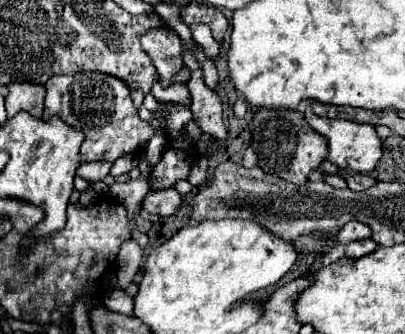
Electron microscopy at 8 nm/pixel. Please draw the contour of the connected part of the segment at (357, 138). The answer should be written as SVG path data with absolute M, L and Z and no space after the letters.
M311 106L305 110L305 120L309 122L309 126L323 134L329 140L329 156L327 160L331 160L333 164L337 164L341 170L349 170L349 172L361 172L367 174L375 168L377 160L381 158L381 140L375 132L375 128L371 124L355 124L349 120L329 120L329 118L319 118L313 114Z

